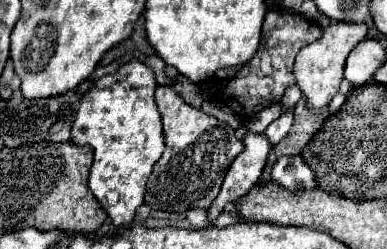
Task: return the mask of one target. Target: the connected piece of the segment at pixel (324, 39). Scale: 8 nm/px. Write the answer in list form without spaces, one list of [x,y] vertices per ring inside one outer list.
[[[333,21],[323,35],[313,41],[311,45],[303,47],[295,59],[295,79],[297,85],[303,91],[303,97],[309,101],[309,107],[313,109],[323,109],[331,103],[333,95],[339,91],[341,79],[343,79],[343,69],[345,69],[345,59],[351,53],[351,49],[361,43],[367,37],[367,25],[365,23],[343,23],[343,21]]]

